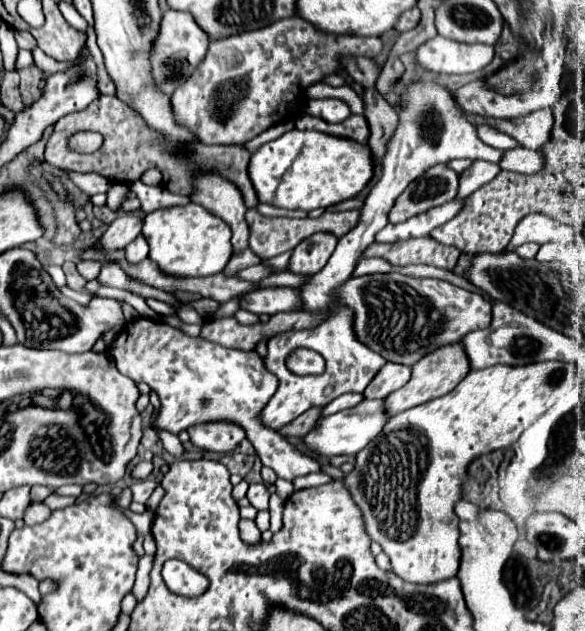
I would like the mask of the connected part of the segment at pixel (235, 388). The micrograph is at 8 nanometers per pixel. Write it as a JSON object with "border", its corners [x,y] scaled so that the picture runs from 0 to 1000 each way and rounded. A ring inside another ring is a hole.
{"border":[[[238,504],[238,507],[217,510],[210,517],[210,523],[200,529],[197,542],[190,545],[186,561],[193,564],[193,571],[197,571],[207,593],[217,593],[224,602],[241,602],[255,615],[262,615],[262,621],[268,621],[268,628],[275,634],[275,650],[272,650],[272,662],[268,662],[272,678],[289,681],[296,688],[306,688],[309,681],[320,681],[330,672],[364,669],[364,666],[391,666],[391,669],[402,669],[402,672],[419,678],[422,694],[436,707],[450,739],[460,739],[463,745],[470,745],[470,751],[477,758],[487,758],[487,761],[501,764],[508,754],[521,754],[528,748],[545,748],[545,732],[542,729],[535,729],[532,723],[515,719],[477,685],[470,685],[463,678],[453,678],[446,672],[446,666],[439,662],[443,650],[470,624],[474,599],[463,590],[453,586],[450,571],[436,555],[422,558],[422,555],[385,552],[378,545],[368,545],[368,542],[357,542],[357,539],[347,539],[347,536],[326,536],[313,523],[296,520],[296,517],[282,513],[282,510]]]}

